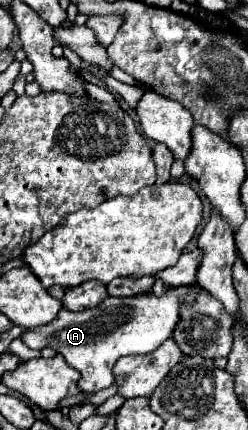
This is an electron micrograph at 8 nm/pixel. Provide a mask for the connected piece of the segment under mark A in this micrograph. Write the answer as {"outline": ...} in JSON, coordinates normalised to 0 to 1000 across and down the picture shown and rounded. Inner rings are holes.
{"outline":[[[774,660],[774,665],[710,665],[710,670],[677,665],[661,670],[653,688],[621,688],[613,679],[548,684],[524,693],[435,688],[387,716],[355,716],[331,726],[242,721],[226,744],[177,758],[121,763],[89,781],[89,791],[137,814],[210,805],[226,819],[242,819],[266,833],[266,842],[331,870],[315,898],[331,898],[347,916],[371,916],[460,893],[452,856],[484,828],[605,823],[661,791],[694,786],[710,753],[726,749],[734,707],[782,707],[806,679],[815,665]]]}

